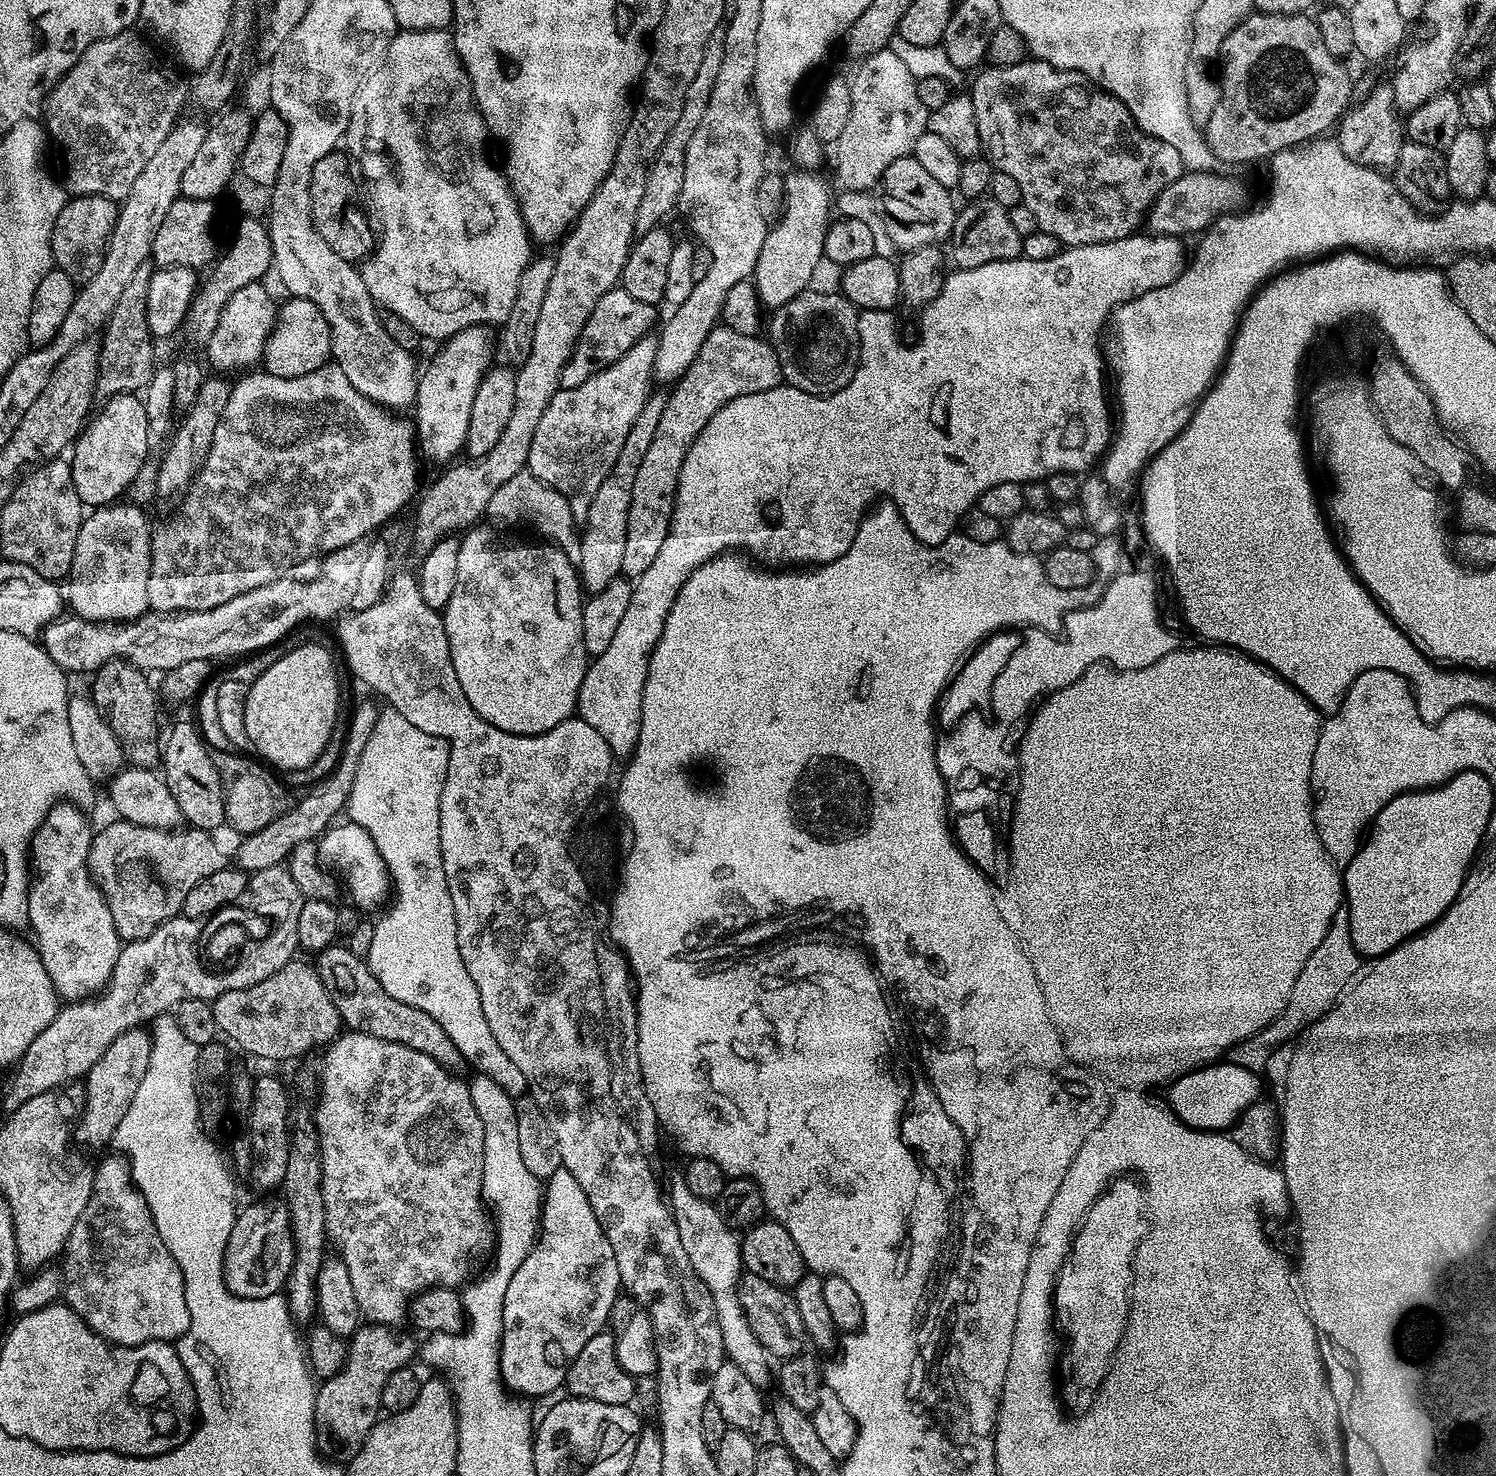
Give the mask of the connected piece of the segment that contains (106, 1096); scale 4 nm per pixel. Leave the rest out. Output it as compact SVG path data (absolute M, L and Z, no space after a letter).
M143 1027L131 1028L118 1038L114 1038L114 1042L110 1042L106 1054L102 1054L102 1058L98 1058L98 1062L94 1062L94 1066L88 1071L87 1077L83 1081L84 1110L80 1113L78 1121L78 1140L79 1143L81 1140L85 1144L85 1146L83 1145L85 1149L104 1148L107 1144L113 1143L118 1130L118 1122L122 1122L122 1118L126 1118L126 1110L130 1110L130 1102L134 1102L134 1094L138 1094L138 1086L142 1086L146 1066L150 1064L151 1049L151 1035Z

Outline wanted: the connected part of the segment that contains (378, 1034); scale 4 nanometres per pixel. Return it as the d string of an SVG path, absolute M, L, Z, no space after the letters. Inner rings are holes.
M335 944L324 948L317 953L314 967L338 1009L341 1023L349 1031L370 1034L371 1037L382 1038L382 1042L410 1046L410 1050L418 1050L418 1054L430 1054L430 1058L449 1070L456 1070L462 1064L460 1052L454 1042L450 1042L442 1026L438 1026L438 1022L434 1022L434 1018L423 1010L414 1010L414 1006L406 1006L406 1002L390 998L378 978L374 977L367 961L345 945Z

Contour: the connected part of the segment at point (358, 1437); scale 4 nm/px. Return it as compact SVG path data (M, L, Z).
M371 1322L357 1328L356 1333L347 1341L348 1357L342 1366L342 1370L338 1370L338 1374L334 1374L317 1387L316 1427L320 1430L328 1428L329 1434L336 1436L336 1448L344 1455L344 1458L355 1456L372 1432L373 1426L381 1419L382 1386L386 1386L386 1378L390 1378L390 1374L394 1374L399 1368L409 1367L413 1363L411 1360L417 1359L418 1340L400 1331L404 1330L396 1326L373 1324Z

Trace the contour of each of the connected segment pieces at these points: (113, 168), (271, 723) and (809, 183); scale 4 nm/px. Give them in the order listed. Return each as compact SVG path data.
M136 30L119 32L101 40L95 40L82 54L77 64L58 83L52 85L42 109L46 132L64 147L64 160L68 163L66 184L76 196L101 196L113 202L123 202L134 190L138 174L146 170L146 162L154 158L158 146L181 119L184 99L190 92L168 68L160 65L152 48L144 44Z
M300 644L290 649L285 656L278 657L253 684L249 683L247 689L244 707L246 734L252 748L260 751L259 755L273 769L285 768L288 772L299 773L319 760L322 750L333 743L332 731L336 728L336 715L340 712L340 680L336 677L336 664L331 654L322 645Z
M792 170L784 176L784 213L769 227L754 273L756 293L765 309L785 308L798 293L811 285L808 283L816 267L825 259L824 239L833 215L831 212L834 212L834 192L832 196L822 177L803 170Z

